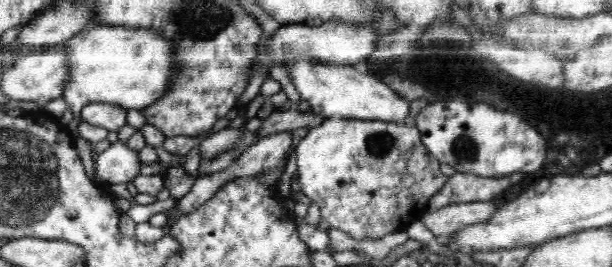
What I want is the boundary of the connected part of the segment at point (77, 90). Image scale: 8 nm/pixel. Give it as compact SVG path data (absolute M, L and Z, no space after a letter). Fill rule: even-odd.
M94 25L60 47L67 51L70 68L62 97L72 109L75 122L88 103L109 103L142 112L166 93L176 73L173 44L154 29Z

